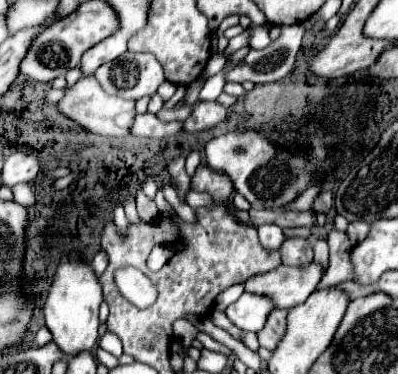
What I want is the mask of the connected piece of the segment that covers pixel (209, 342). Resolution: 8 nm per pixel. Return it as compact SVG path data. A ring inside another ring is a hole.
M200 331L198 333L198 341L206 347L206 349L212 349L212 351L220 351L220 353L224 353L224 355L232 355L232 351L226 347L226 345L222 345L222 343L218 343L214 337L210 337L208 333L204 333L204 331Z

